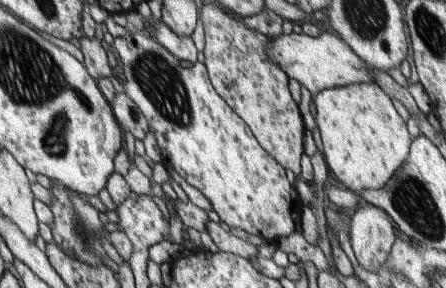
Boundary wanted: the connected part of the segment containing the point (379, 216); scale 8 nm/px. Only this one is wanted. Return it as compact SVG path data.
M361 202L358 210L353 211L349 224L349 238L357 262L369 272L379 272L388 262L398 234L395 224L383 209Z

